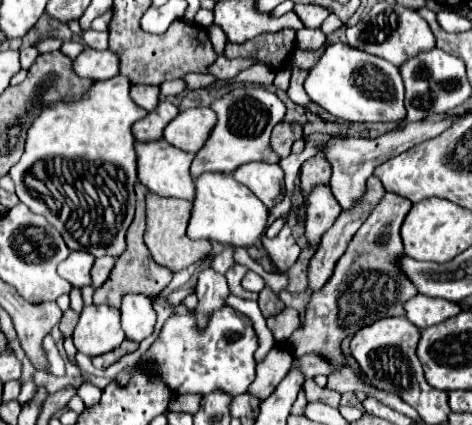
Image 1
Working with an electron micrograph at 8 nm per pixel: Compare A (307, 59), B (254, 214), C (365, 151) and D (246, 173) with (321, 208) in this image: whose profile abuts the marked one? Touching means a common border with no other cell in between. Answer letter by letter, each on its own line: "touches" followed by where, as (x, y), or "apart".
A: apart
B: apart
C: touches (334, 198)
D: apart

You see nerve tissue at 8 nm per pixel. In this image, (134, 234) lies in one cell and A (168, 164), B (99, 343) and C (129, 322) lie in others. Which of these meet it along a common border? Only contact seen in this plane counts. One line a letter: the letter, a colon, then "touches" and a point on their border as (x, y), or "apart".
A: touches (144, 184)
B: touches (106, 303)
C: touches (125, 296)

